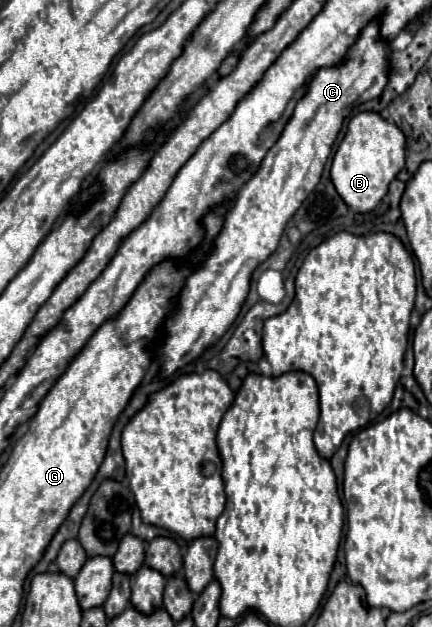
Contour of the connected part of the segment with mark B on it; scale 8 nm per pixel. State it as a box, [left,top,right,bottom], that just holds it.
[331,112,405,212]

